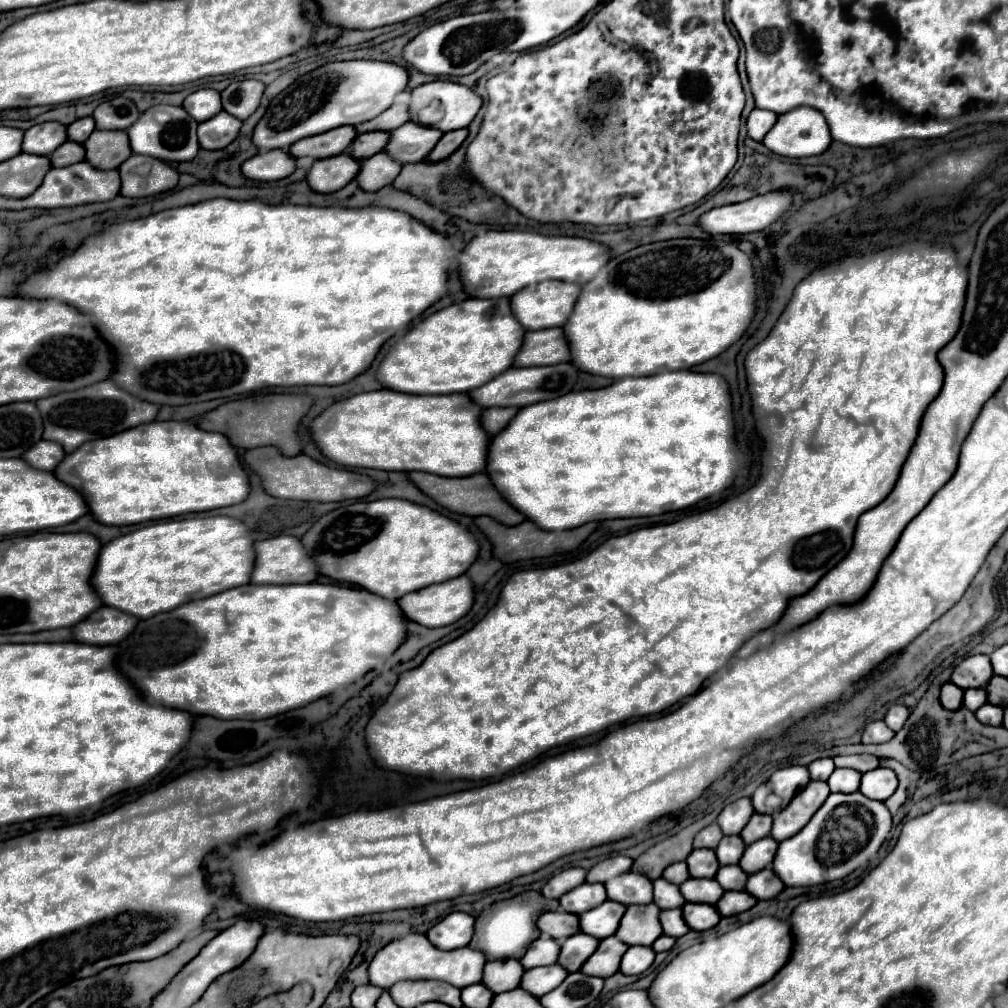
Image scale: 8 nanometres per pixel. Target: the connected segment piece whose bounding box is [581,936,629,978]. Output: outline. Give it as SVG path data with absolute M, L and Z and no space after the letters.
M615 936L603 938L599 942L597 952L593 952L593 956L583 964L581 972L587 976L599 976L599 978L609 978L615 972L619 972L619 964L623 954L627 952L627 944L623 944L621 940L617 940Z

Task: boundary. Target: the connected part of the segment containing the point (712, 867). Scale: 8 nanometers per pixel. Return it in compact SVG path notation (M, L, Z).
M693 850L689 858L685 860L689 866L689 874L693 878L713 878L715 872L719 870L719 860L713 850Z

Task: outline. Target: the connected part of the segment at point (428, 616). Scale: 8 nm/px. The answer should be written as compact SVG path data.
M461 574L453 580L441 582L441 584L433 584L429 588L421 588L417 592L411 592L403 598L399 598L399 604L405 612L405 616L421 626L427 628L439 628L439 626L447 626L457 622L459 618L463 618L475 604L475 584L467 574Z

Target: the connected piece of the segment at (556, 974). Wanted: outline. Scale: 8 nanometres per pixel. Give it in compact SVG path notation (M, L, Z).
M561 964L543 966L543 968L531 968L523 974L523 990L531 992L533 996L545 996L547 992L555 990L569 972L561 968Z

